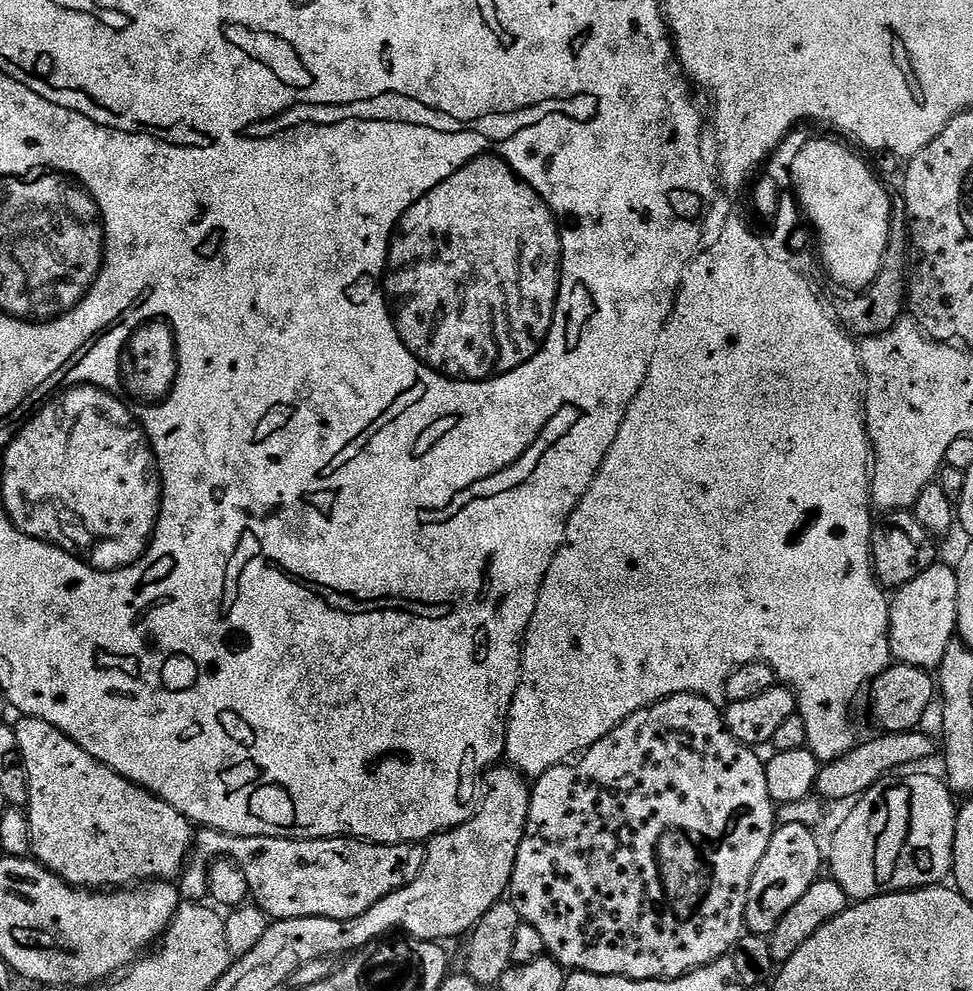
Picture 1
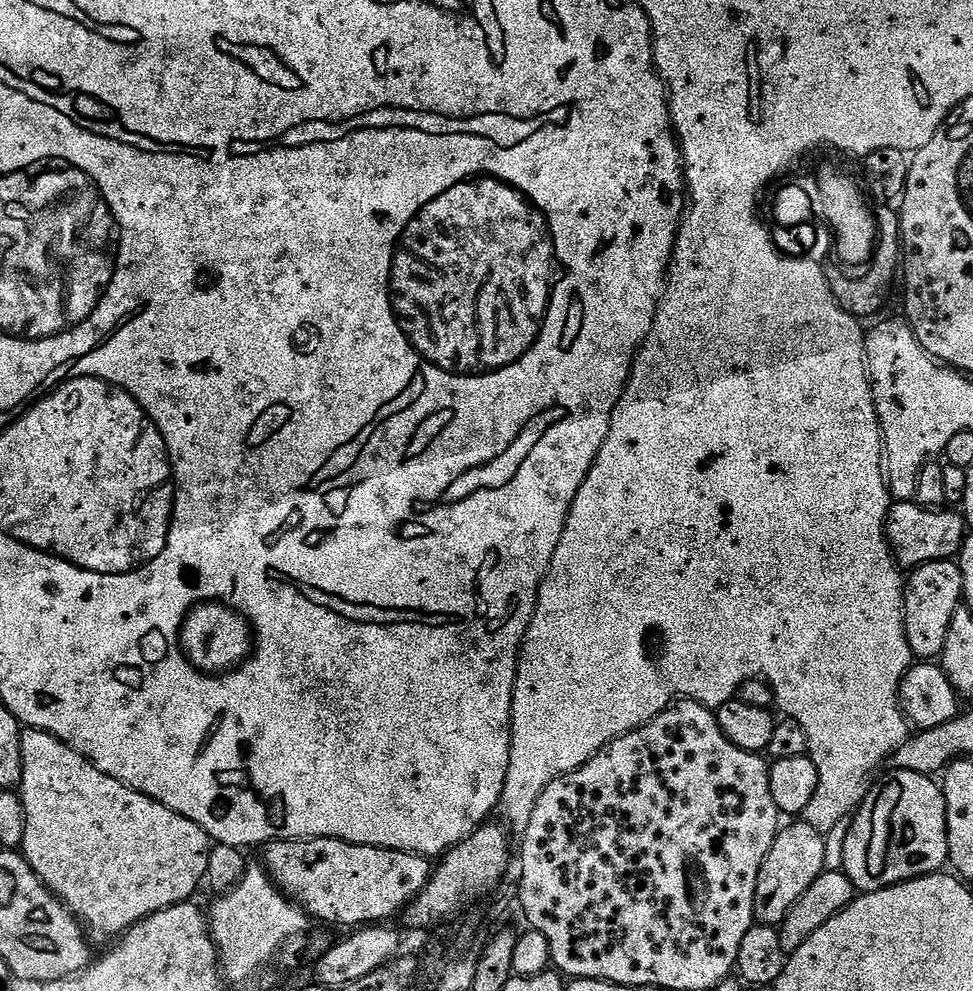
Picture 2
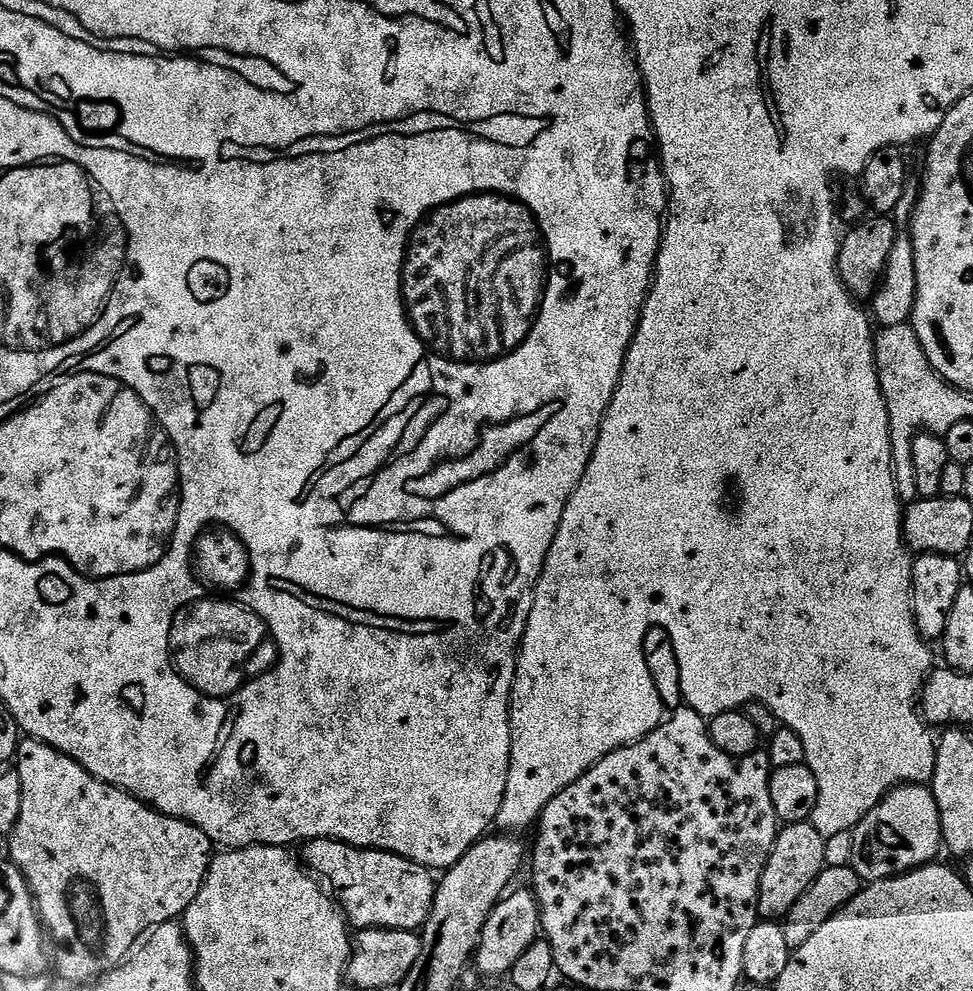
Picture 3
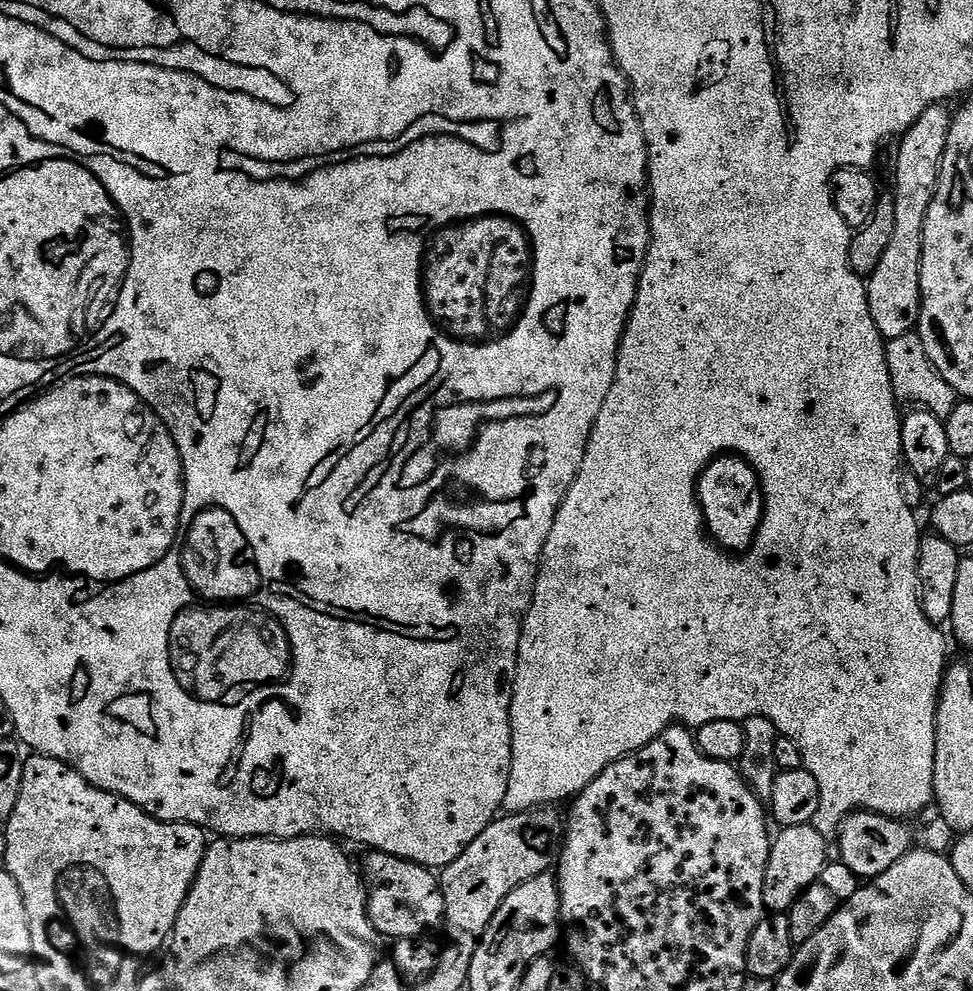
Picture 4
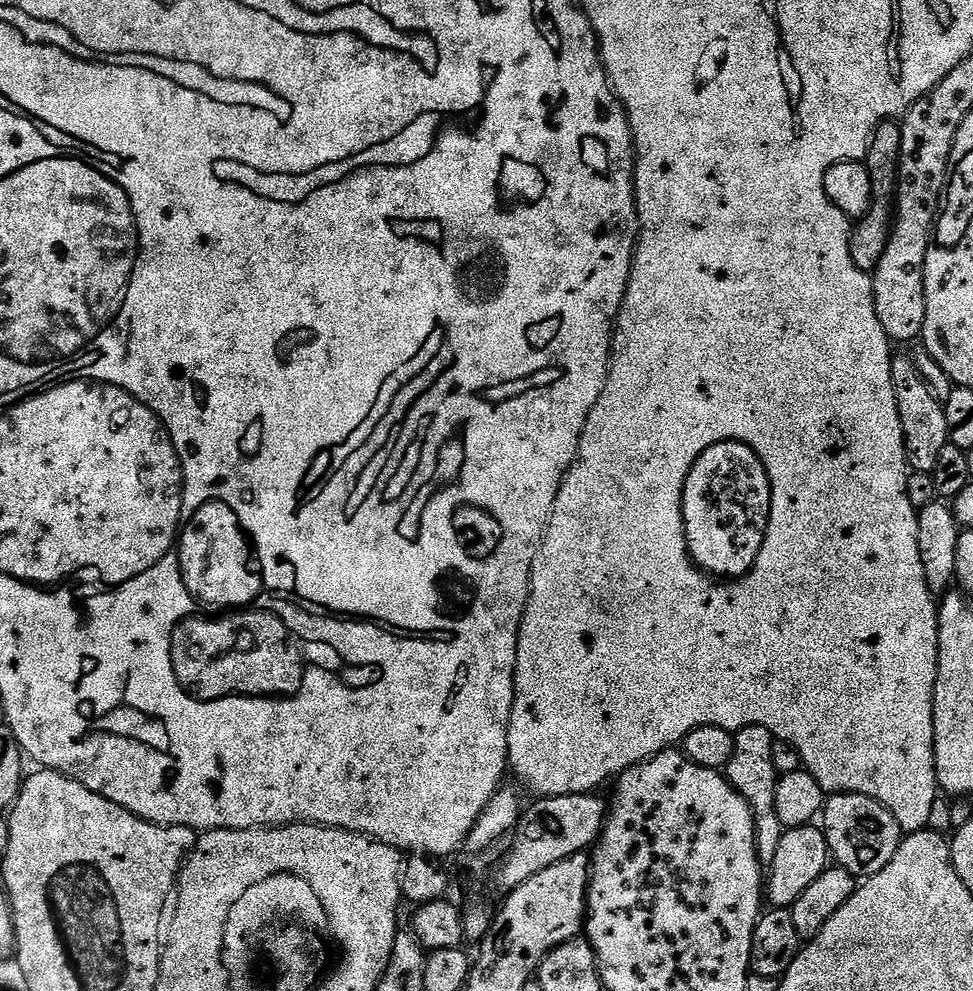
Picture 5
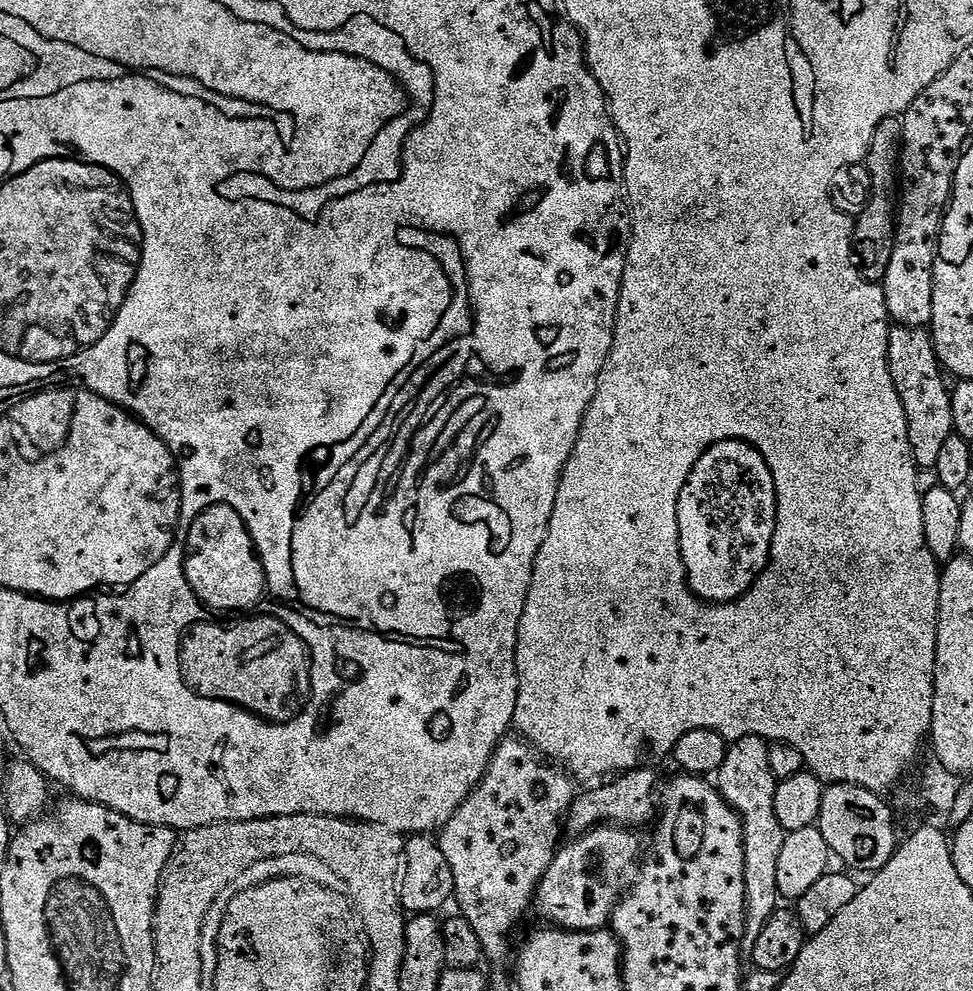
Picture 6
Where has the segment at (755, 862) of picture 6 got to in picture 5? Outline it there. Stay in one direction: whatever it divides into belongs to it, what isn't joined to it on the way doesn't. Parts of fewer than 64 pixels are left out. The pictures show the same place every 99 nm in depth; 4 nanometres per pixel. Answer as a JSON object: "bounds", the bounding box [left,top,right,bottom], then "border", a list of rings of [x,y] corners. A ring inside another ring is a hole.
{"bounds":[726,726,786,866],"border":[[[746,726],[734,735],[734,754],[726,769],[728,781],[746,798],[754,814],[756,827],[756,849],[761,865],[771,866],[774,854],[778,854],[778,846],[782,842],[786,829],[778,822],[778,810],[774,810],[774,794],[778,773],[774,766],[774,746],[777,739],[766,730],[766,726]]]}

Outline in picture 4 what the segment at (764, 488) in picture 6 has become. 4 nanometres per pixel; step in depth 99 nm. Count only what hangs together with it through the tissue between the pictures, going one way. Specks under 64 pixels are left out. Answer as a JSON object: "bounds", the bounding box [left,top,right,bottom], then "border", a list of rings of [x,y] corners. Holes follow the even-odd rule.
{"bounds":[697,454,764,551],"border":[[[731,454],[716,457],[697,481],[697,500],[703,510],[705,529],[712,539],[725,551],[747,551],[764,516],[764,495],[749,464]]]}

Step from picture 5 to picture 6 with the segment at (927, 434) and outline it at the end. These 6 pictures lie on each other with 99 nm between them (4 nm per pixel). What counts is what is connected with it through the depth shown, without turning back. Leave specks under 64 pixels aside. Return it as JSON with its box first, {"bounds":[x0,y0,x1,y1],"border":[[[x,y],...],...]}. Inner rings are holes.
{"bounds":[888,324,954,470],"border":[[[901,324],[889,327],[888,365],[890,378],[894,378],[894,386],[898,390],[898,398],[902,398],[902,406],[906,410],[910,450],[916,467],[920,470],[935,469],[941,446],[954,433],[950,414],[952,393],[949,385],[944,385],[945,373],[936,357],[931,331],[928,328],[911,328]]]}

